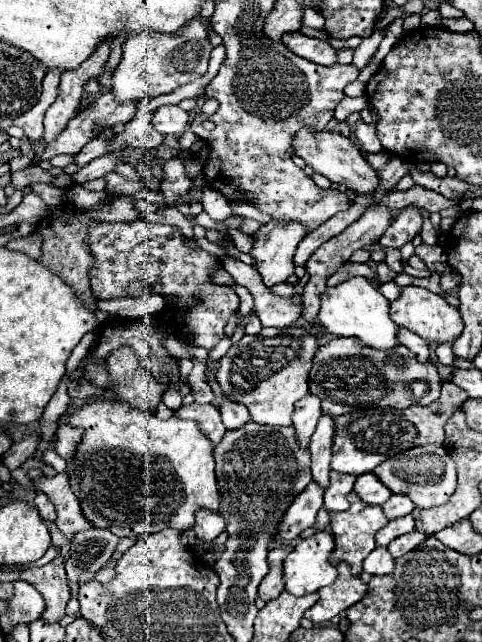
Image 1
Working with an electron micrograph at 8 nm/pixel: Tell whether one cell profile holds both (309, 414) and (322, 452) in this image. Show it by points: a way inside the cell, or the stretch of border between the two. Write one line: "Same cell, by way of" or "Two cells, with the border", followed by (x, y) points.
Two cells, with the border (309, 449), (312, 434), (314, 434), (314, 432), (316, 431), (316, 426), (320, 421), (321, 415)

